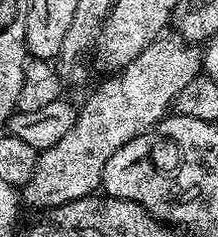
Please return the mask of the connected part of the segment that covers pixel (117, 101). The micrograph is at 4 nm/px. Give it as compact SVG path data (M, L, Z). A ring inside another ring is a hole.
M164 34L158 40L154 40L133 62L129 62L123 68L112 71L108 80L103 80L91 92L91 97L84 102L83 108L76 115L73 130L57 142L57 146L45 148L39 152L39 161L35 167L33 178L29 178L27 184L22 185L21 200L24 205L32 204L38 210L56 208L70 200L76 200L82 196L92 195L102 185L105 162L125 146L133 138L145 134L155 127L169 109L174 105L177 94L184 86L189 86L195 76L201 72L201 52L194 43L188 42L178 34Z

